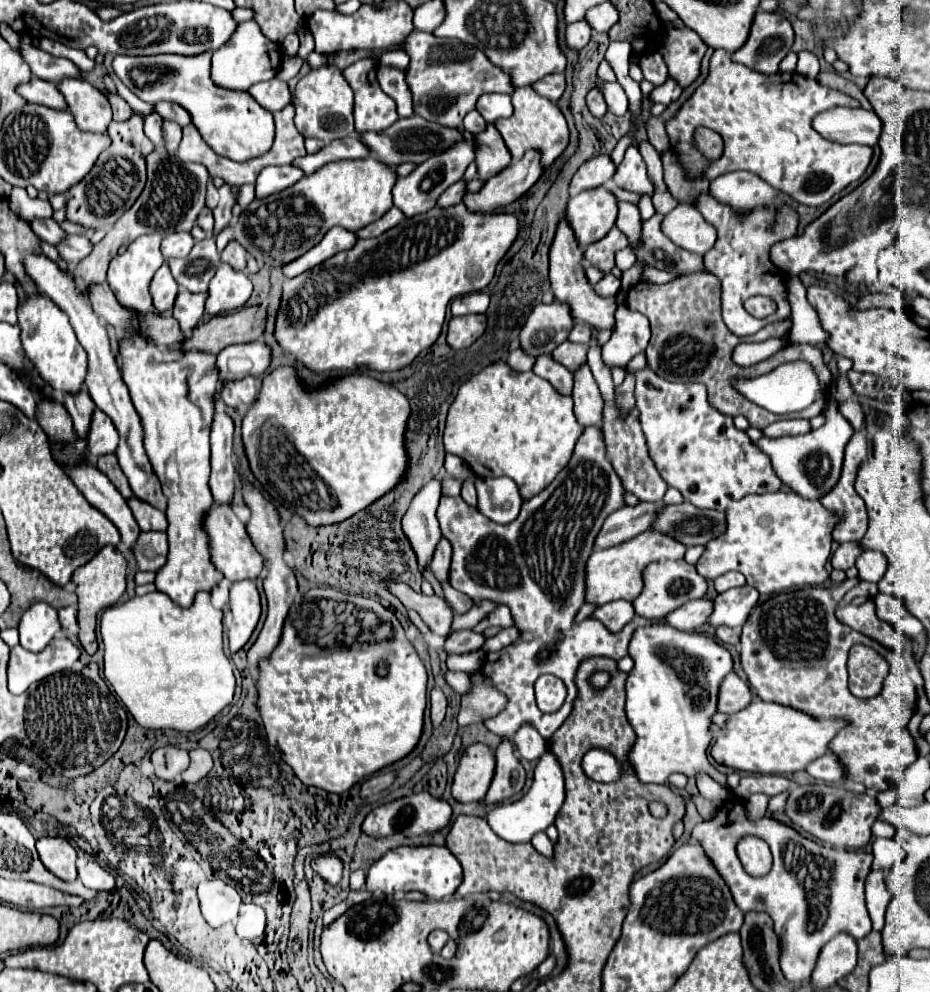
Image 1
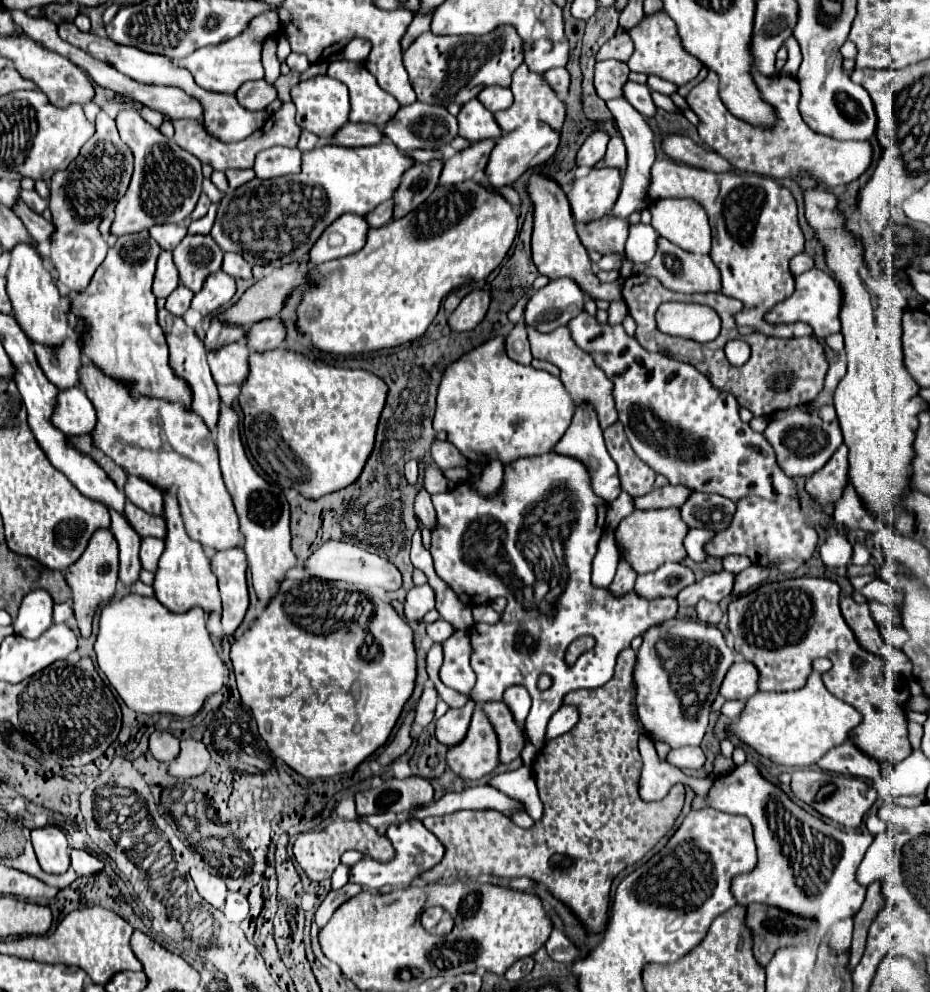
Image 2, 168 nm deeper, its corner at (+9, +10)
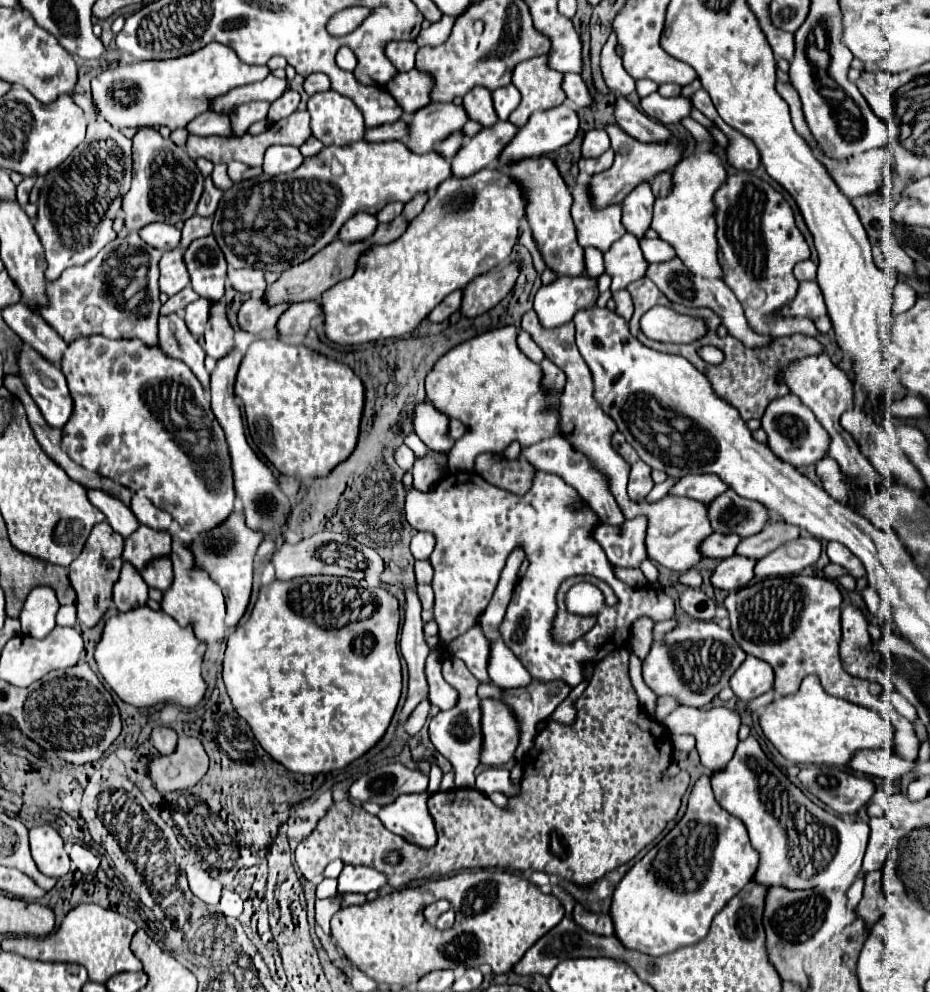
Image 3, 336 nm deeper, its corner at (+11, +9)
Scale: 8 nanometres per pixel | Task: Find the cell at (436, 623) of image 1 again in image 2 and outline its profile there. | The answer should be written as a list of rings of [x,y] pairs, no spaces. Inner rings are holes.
[[[327,541],[319,551],[315,551],[309,559],[307,559],[307,569],[313,575],[319,575],[323,579],[339,579],[339,581],[347,581],[353,585],[363,585],[363,587],[383,587],[387,591],[397,591],[401,587],[401,573],[399,569],[373,553],[367,553],[363,549],[357,549],[351,543],[343,543],[343,541]]]

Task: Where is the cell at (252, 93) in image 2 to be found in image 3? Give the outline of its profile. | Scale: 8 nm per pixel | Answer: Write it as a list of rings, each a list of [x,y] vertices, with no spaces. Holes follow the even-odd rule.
[[[249,102],[249,104],[241,104],[237,106],[229,116],[231,116],[231,132],[233,136],[243,136],[247,134],[249,126],[253,122],[259,122],[259,120],[265,120],[267,118],[267,110],[269,110],[269,104],[265,102]]]

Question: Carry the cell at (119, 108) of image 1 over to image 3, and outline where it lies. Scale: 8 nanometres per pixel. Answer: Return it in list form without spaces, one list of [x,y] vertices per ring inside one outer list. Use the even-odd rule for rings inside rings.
[[[143,128],[143,130],[139,130],[137,134],[135,134],[135,138],[133,138],[133,182],[131,182],[131,190],[125,194],[125,198],[123,198],[123,210],[125,210],[125,224],[131,228],[131,230],[139,230],[139,228],[143,228],[145,224],[151,224],[151,222],[165,222],[165,224],[177,224],[177,222],[183,222],[183,220],[187,220],[187,218],[191,218],[193,214],[195,214],[195,208],[197,208],[197,202],[199,202],[199,198],[201,198],[201,192],[203,192],[203,174],[199,172],[199,168],[197,168],[197,172],[195,172],[195,162],[187,156],[187,152],[183,150],[183,148],[179,148],[175,142],[171,142],[171,140],[167,140],[167,138],[163,138],[155,128]]]

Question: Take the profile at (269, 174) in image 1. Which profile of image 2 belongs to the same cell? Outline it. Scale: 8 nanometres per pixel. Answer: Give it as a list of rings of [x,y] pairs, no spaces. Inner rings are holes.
[[[271,147],[255,157],[257,179],[271,179],[301,171],[301,151],[287,147]]]

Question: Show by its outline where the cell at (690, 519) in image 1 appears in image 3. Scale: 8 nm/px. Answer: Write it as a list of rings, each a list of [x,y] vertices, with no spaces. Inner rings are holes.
[[[733,490],[725,492],[725,496],[717,496],[709,504],[709,518],[713,520],[713,530],[723,534],[739,534],[747,538],[765,528],[769,520],[767,506],[741,498]]]

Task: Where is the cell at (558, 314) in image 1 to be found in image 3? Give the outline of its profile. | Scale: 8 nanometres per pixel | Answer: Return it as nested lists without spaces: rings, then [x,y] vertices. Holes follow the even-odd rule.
[[[559,276],[555,282],[541,286],[535,294],[535,312],[545,328],[571,322],[575,312],[595,306],[599,298],[595,278]]]

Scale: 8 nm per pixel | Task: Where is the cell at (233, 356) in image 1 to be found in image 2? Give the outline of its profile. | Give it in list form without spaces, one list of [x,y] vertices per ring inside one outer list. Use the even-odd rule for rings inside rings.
[[[277,317],[251,325],[247,329],[247,335],[245,335],[247,347],[251,351],[259,351],[259,353],[281,347],[283,339],[285,339],[285,329]]]

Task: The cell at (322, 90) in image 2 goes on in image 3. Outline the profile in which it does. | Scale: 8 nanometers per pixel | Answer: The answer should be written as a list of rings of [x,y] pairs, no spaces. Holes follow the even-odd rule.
[[[333,90],[311,96],[307,108],[313,136],[325,146],[349,146],[365,136],[365,122],[359,108]]]

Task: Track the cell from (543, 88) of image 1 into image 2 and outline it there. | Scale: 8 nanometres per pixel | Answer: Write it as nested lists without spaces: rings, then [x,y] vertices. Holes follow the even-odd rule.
[[[563,67],[551,69],[551,71],[543,73],[543,79],[559,95],[559,99],[565,99],[567,97],[567,89],[569,89],[569,73],[567,73],[567,69],[563,69]]]

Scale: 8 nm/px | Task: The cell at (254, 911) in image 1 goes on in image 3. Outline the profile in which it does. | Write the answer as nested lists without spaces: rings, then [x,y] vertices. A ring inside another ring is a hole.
[[[223,889],[218,908],[225,917],[238,918],[243,910],[243,900],[236,892]]]

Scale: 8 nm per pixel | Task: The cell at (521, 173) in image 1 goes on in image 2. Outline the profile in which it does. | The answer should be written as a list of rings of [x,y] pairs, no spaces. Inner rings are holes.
[[[527,121],[525,125],[517,127],[511,133],[505,133],[495,149],[491,151],[491,159],[485,167],[485,177],[489,179],[489,183],[493,187],[503,187],[503,185],[511,185],[513,181],[517,181],[525,171],[545,163],[557,149],[559,145],[559,133],[551,131],[551,127],[547,127],[545,123],[539,121]]]

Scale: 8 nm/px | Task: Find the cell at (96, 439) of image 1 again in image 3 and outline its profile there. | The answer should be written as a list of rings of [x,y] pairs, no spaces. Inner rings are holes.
[[[21,344],[21,348],[17,350],[17,366],[19,366],[19,376],[23,378],[27,392],[31,394],[31,398],[35,400],[35,404],[39,406],[43,418],[47,420],[49,426],[53,428],[61,428],[65,424],[65,420],[69,420],[71,412],[73,412],[73,400],[69,396],[69,388],[65,384],[65,376],[61,374],[59,366],[45,360],[37,350],[33,350],[29,344]]]

